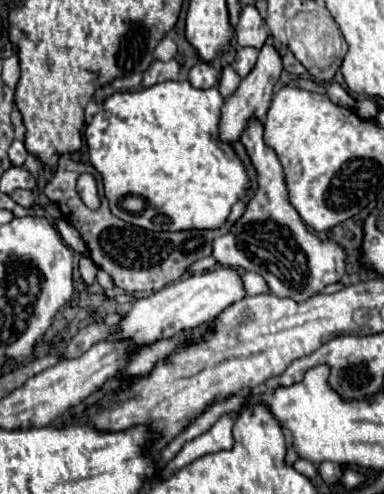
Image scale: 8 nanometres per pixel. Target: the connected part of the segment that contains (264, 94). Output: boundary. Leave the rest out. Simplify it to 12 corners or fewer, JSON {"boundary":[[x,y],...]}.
{"boundary":[[265,44],[225,98],[219,138],[235,144],[249,118],[267,114],[283,62]]}

